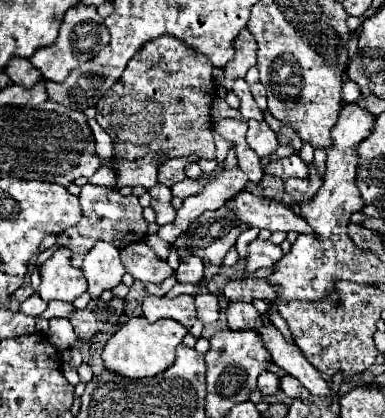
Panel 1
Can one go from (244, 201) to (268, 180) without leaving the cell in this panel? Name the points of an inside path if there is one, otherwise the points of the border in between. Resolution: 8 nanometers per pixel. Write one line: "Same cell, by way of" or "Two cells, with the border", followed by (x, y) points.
Two cells, with the border (246, 189), (256, 194), (256, 196), (266, 196), (267, 198), (272, 198), (277, 202), (286, 202)

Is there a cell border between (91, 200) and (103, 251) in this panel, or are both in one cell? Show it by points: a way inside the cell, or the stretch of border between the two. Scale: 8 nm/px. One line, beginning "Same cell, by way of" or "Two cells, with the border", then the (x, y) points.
Two cells, with the border (81, 269), (84, 258), (98, 240), (113, 242), (114, 246), (120, 249)

